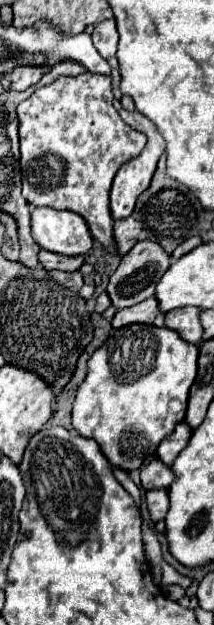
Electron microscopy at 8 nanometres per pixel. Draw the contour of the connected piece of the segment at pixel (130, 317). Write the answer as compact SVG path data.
M151 296L149 300L143 300L141 304L129 306L125 310L119 310L113 318L113 328L121 328L127 324L151 324L151 326L163 326L165 314L157 308L157 298Z

